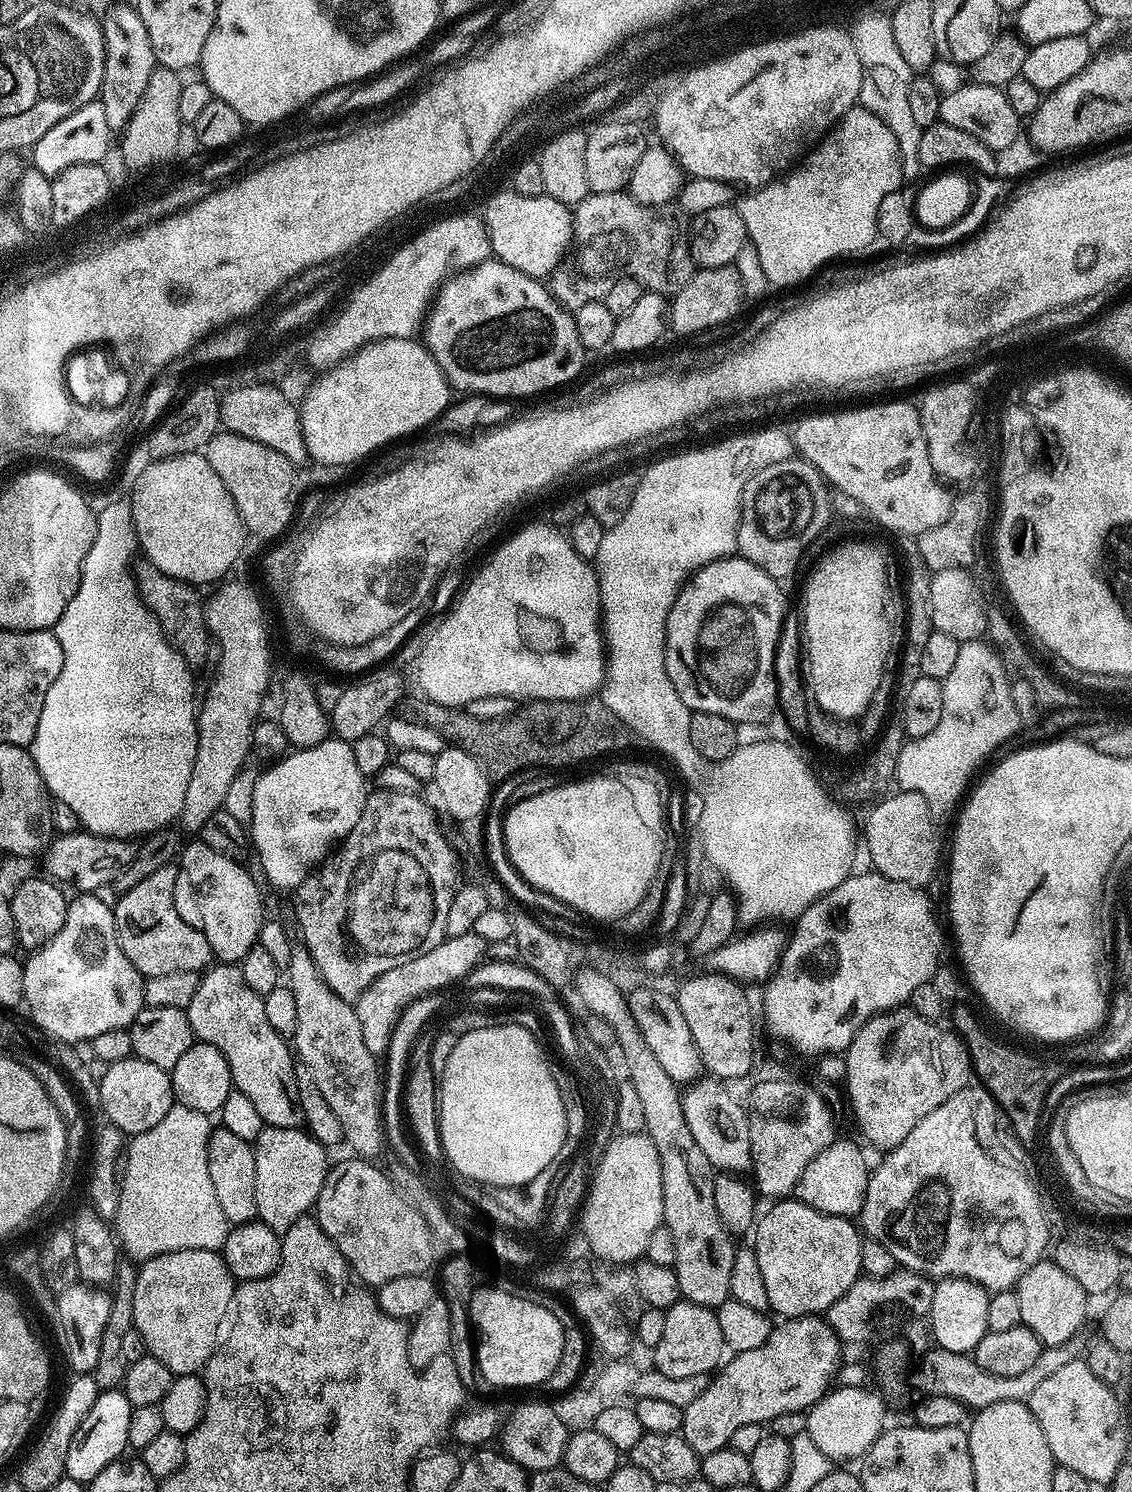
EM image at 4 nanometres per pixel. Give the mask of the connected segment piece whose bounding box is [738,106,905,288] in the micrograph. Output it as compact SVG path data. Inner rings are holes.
M853 106L795 167L768 184L749 191L749 196L739 197L742 222L746 222L748 239L754 250L758 250L769 285L788 288L791 284L800 284L835 256L848 256L851 252L870 247L872 240L877 239L875 218L878 206L886 194L901 188L904 179L898 142L894 134L890 134L890 126L886 126L878 114L863 106Z

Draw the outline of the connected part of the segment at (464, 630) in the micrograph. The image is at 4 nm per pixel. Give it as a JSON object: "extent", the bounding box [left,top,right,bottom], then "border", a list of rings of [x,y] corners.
{"extent":[416,523,606,708],"border":[[[551,523],[528,524],[521,532],[516,532],[492,557],[488,565],[468,584],[468,589],[460,596],[460,601],[452,608],[452,613],[432,632],[432,637],[424,644],[420,657],[416,660],[416,680],[425,697],[434,704],[464,708],[470,702],[487,696],[509,696],[517,702],[533,700],[583,700],[599,693],[606,679],[606,645],[602,639],[602,617],[600,614],[600,587],[595,567],[576,553],[567,535]]]}

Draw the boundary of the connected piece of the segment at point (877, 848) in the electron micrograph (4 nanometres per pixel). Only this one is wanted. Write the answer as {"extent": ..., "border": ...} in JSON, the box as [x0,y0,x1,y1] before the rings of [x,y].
{"extent":[862,790,940,889],"border":[[[896,790],[893,796],[887,796],[871,805],[872,813],[869,814],[868,821],[862,824],[862,840],[863,843],[864,840],[868,843],[871,867],[881,876],[923,889],[928,886],[924,884],[935,878],[936,867],[940,864],[940,840],[936,837],[937,821],[922,794]]]}

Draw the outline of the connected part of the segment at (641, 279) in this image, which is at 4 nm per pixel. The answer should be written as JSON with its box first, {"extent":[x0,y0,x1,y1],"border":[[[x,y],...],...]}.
{"extent":[550,191,694,310],"border":[[[627,191],[611,192],[610,194],[598,194],[597,192],[589,194],[582,203],[575,205],[574,215],[572,218],[572,238],[574,243],[571,245],[570,254],[565,255],[560,261],[560,265],[556,267],[556,271],[550,277],[550,291],[556,297],[557,302],[563,304],[569,310],[575,310],[578,306],[586,306],[586,302],[594,302],[595,300],[603,300],[606,294],[610,294],[610,286],[615,280],[623,280],[631,278],[640,283],[641,289],[657,292],[658,295],[671,298],[676,295],[678,290],[682,290],[682,286],[686,286],[686,282],[690,282],[694,271],[694,261],[692,258],[692,242],[690,239],[690,220],[685,213],[679,210],[673,210],[668,206],[657,206],[654,204],[640,204]]]}

